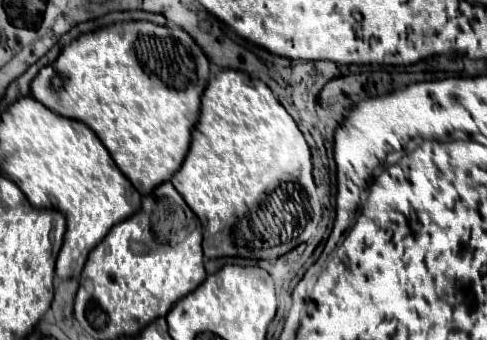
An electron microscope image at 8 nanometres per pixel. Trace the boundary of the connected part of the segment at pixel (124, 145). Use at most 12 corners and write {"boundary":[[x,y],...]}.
{"boundary":[[182,29],[80,35],[30,93],[134,189],[188,153],[210,61]]}

